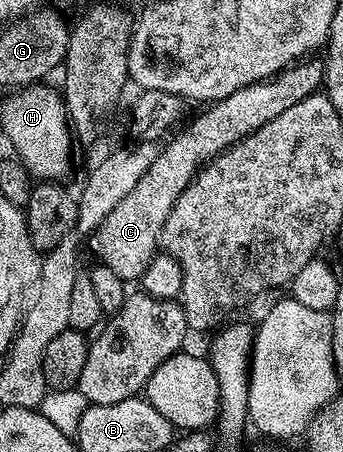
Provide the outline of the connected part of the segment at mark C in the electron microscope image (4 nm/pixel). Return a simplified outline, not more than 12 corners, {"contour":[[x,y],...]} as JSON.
{"contour":[[296,61],[208,104],[160,148],[89,244],[138,282],[204,163],[323,85]]}

